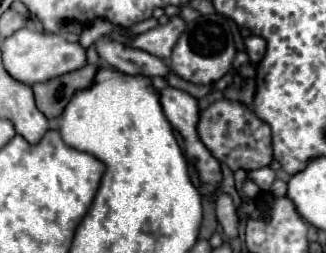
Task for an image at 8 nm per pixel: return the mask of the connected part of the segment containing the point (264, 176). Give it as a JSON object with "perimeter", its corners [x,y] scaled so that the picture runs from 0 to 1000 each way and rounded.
{"perimeter":[[[825,660],[776,668],[776,676],[764,676],[758,692],[764,692],[764,708],[776,708],[776,715],[801,739],[801,755],[825,755],[831,723],[844,715],[844,676],[837,676],[837,668],[825,668]]]}

